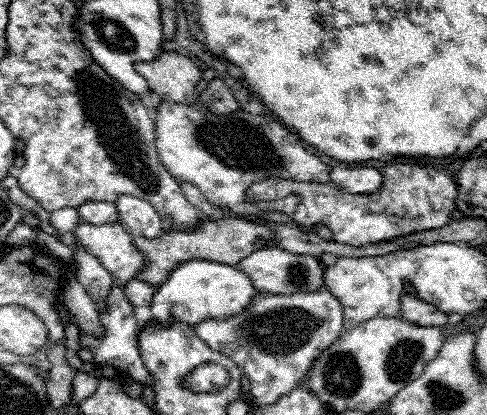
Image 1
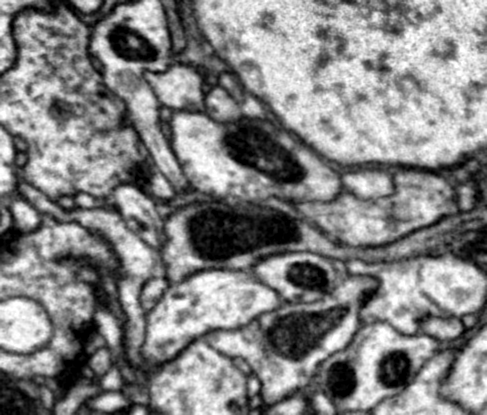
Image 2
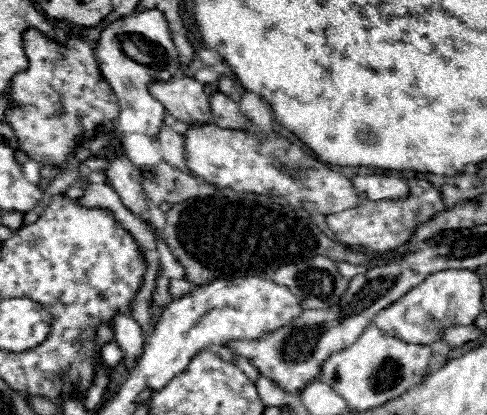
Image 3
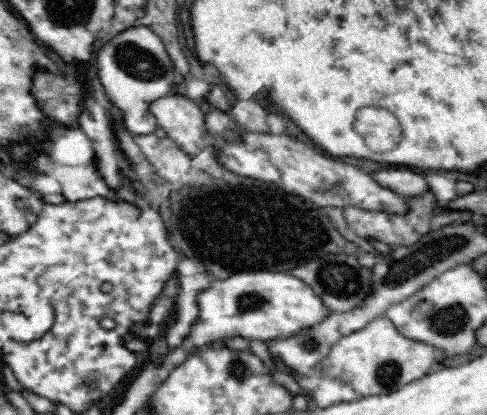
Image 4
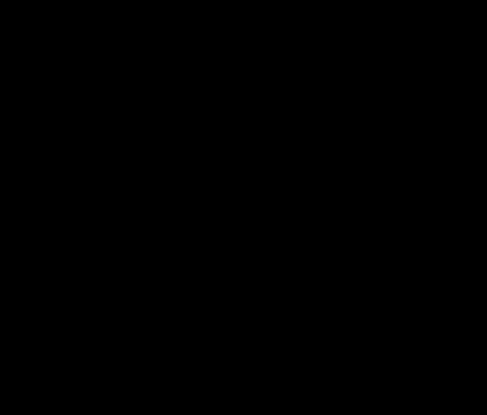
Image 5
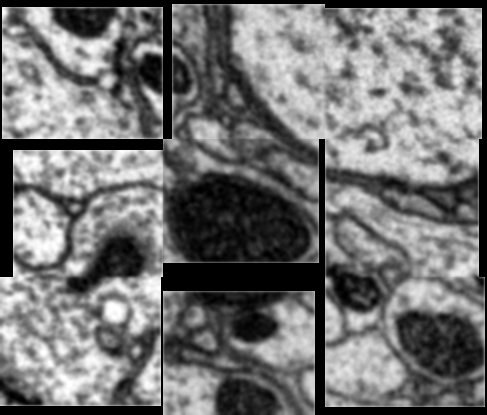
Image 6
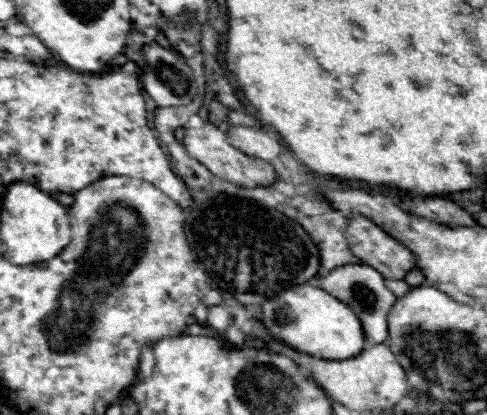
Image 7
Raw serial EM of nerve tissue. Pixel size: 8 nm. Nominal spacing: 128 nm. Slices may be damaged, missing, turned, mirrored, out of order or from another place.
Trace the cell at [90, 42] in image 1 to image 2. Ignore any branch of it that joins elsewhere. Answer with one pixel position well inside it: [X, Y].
[135, 38]

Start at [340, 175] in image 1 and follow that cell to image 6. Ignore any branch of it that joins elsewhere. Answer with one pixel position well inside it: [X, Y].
[416, 203]

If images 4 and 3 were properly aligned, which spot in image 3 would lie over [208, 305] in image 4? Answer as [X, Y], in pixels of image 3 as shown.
[199, 314]

